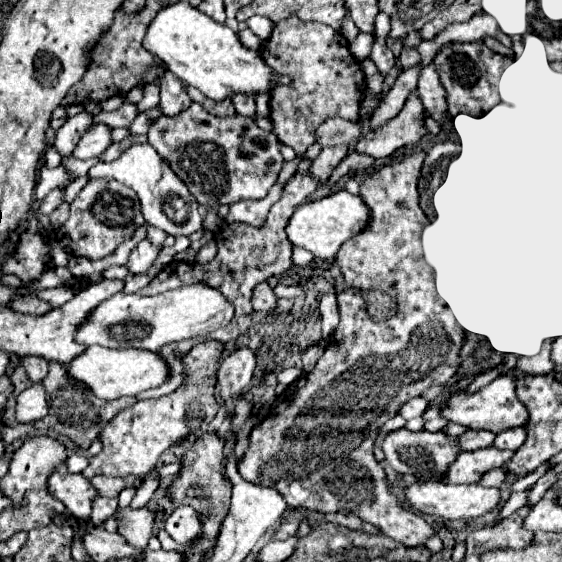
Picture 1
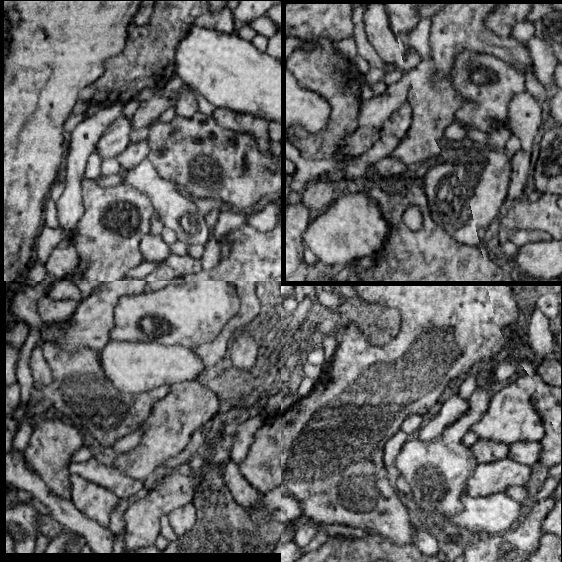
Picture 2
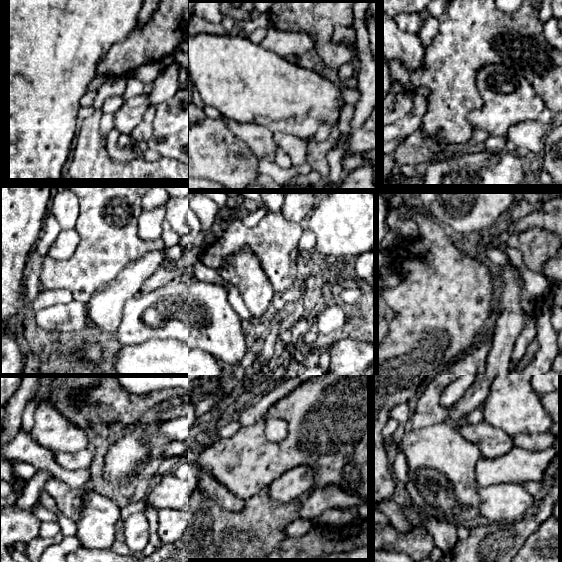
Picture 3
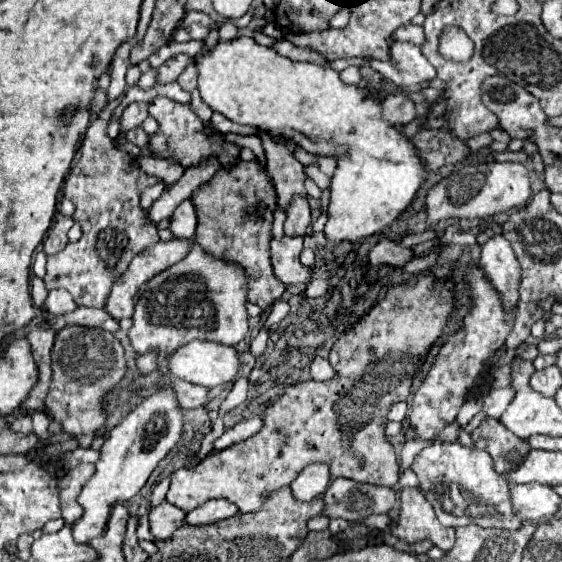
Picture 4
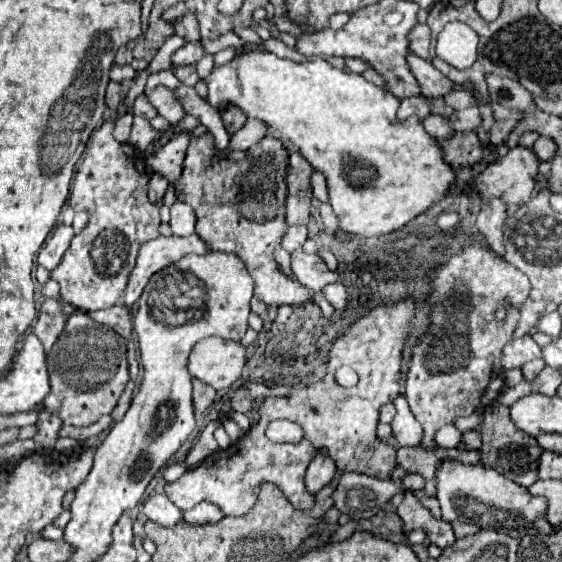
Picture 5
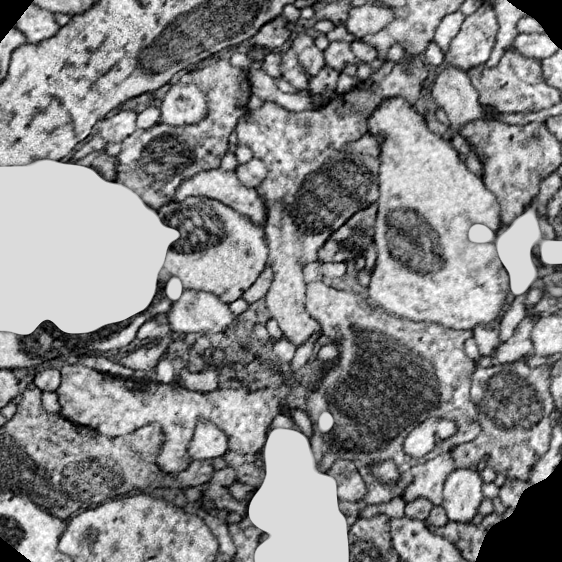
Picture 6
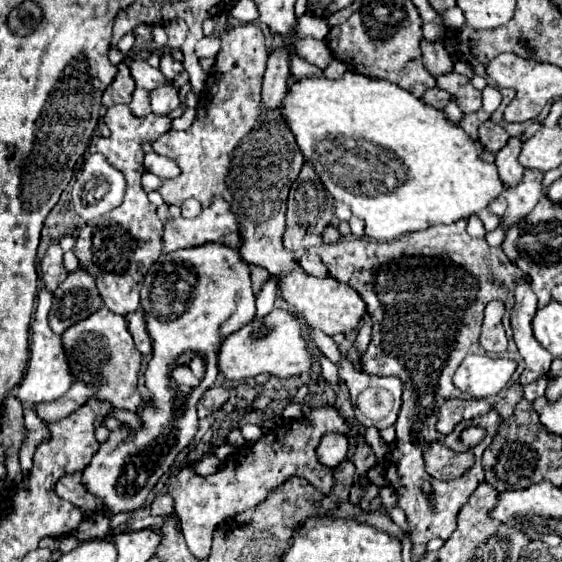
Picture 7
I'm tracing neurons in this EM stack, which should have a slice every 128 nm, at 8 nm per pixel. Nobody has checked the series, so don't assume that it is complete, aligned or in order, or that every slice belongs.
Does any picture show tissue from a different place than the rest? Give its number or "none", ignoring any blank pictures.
none

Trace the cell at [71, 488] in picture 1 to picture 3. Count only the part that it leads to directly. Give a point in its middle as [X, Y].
[97, 529]

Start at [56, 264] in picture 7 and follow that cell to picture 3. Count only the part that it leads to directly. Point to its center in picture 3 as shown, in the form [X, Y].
[65, 207]

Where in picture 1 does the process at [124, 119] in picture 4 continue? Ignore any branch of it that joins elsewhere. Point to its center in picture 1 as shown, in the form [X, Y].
[97, 138]

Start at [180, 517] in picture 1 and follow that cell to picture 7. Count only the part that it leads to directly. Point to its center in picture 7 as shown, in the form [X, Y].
[164, 505]

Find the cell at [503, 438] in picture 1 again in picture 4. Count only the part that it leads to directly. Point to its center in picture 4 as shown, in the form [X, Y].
[537, 442]

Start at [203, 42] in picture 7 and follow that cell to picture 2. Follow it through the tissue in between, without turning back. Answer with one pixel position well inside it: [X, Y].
[150, 110]

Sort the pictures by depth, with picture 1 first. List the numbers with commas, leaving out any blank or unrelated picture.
1, 2, 3, 4, 5, 6, 7

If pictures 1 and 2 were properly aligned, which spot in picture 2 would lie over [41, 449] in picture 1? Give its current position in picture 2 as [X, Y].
[49, 446]

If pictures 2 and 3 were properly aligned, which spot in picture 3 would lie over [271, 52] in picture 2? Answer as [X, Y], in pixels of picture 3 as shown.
[266, 48]

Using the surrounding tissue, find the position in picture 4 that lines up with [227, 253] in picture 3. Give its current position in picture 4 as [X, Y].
[229, 247]

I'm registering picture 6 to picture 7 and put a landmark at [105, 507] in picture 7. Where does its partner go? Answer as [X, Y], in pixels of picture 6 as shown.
[3, 343]

